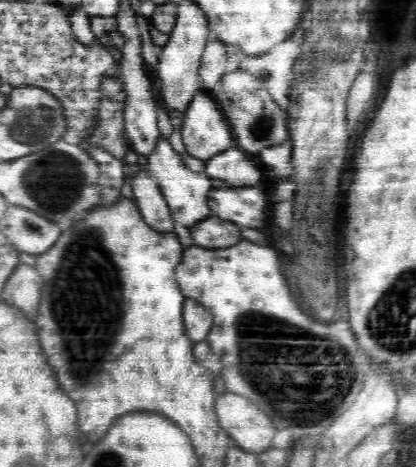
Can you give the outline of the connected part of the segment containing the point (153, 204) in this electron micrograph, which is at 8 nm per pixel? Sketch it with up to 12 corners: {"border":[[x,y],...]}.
{"border":[[142,170],[131,183],[143,220],[159,232],[175,221],[159,185]]}

